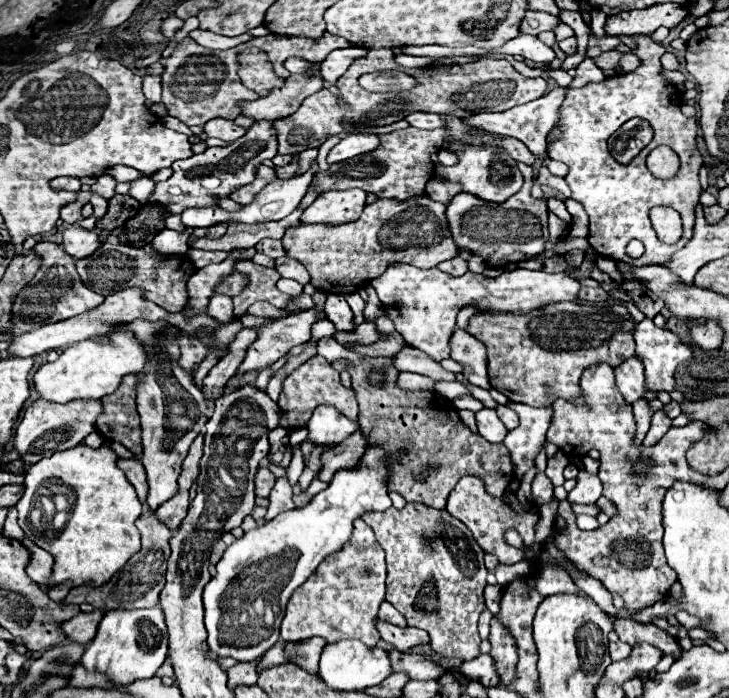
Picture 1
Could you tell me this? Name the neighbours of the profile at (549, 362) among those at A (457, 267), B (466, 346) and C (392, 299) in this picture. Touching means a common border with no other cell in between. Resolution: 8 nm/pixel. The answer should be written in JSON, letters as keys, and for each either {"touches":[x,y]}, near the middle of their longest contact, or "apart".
{"A":"apart","B":{"touches":[485,348]},"C":{"touches":[527,311]}}

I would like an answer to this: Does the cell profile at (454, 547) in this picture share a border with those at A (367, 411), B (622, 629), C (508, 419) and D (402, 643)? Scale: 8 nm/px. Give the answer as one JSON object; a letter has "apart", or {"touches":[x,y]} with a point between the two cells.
{"A":{"touches":[426,505]},"B":"apart","C":"apart","D":{"touches":[421,629]}}

